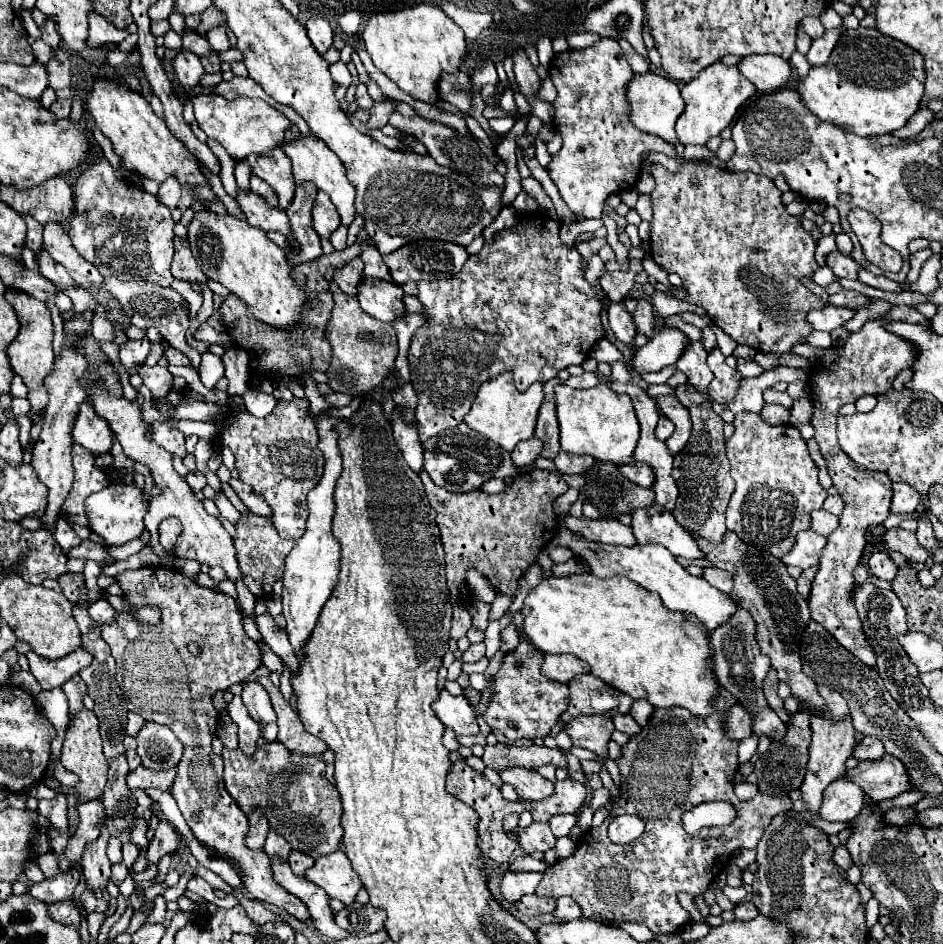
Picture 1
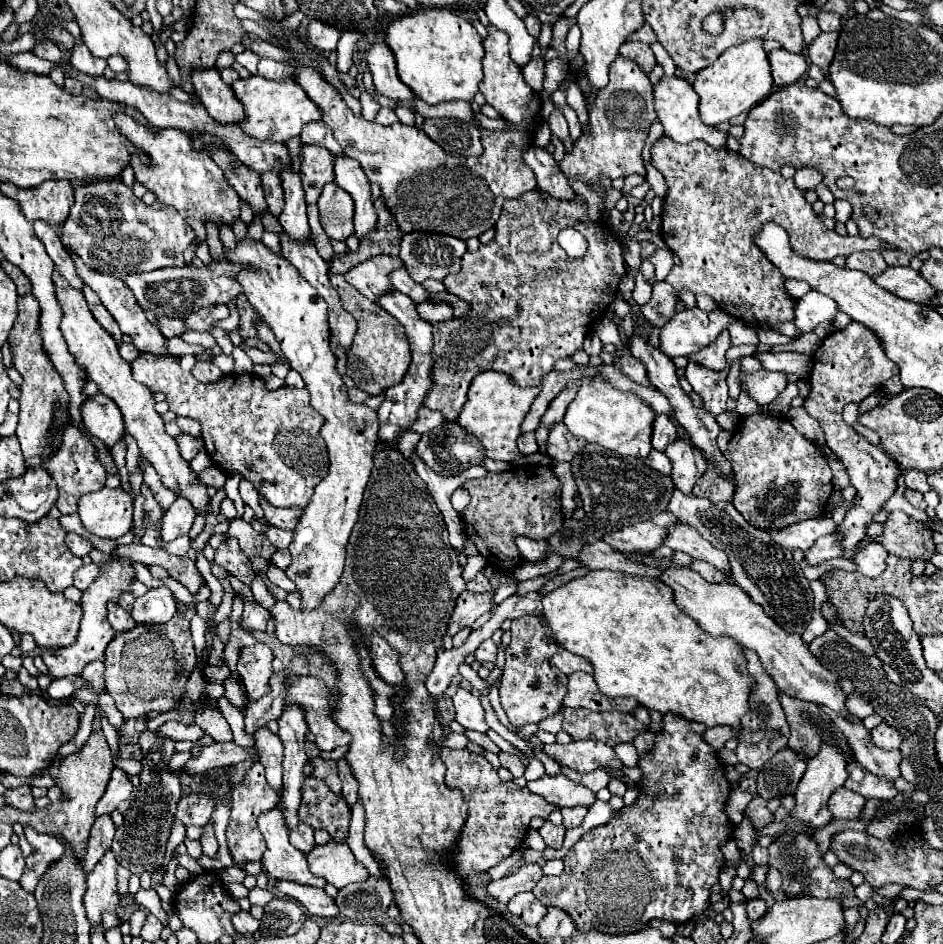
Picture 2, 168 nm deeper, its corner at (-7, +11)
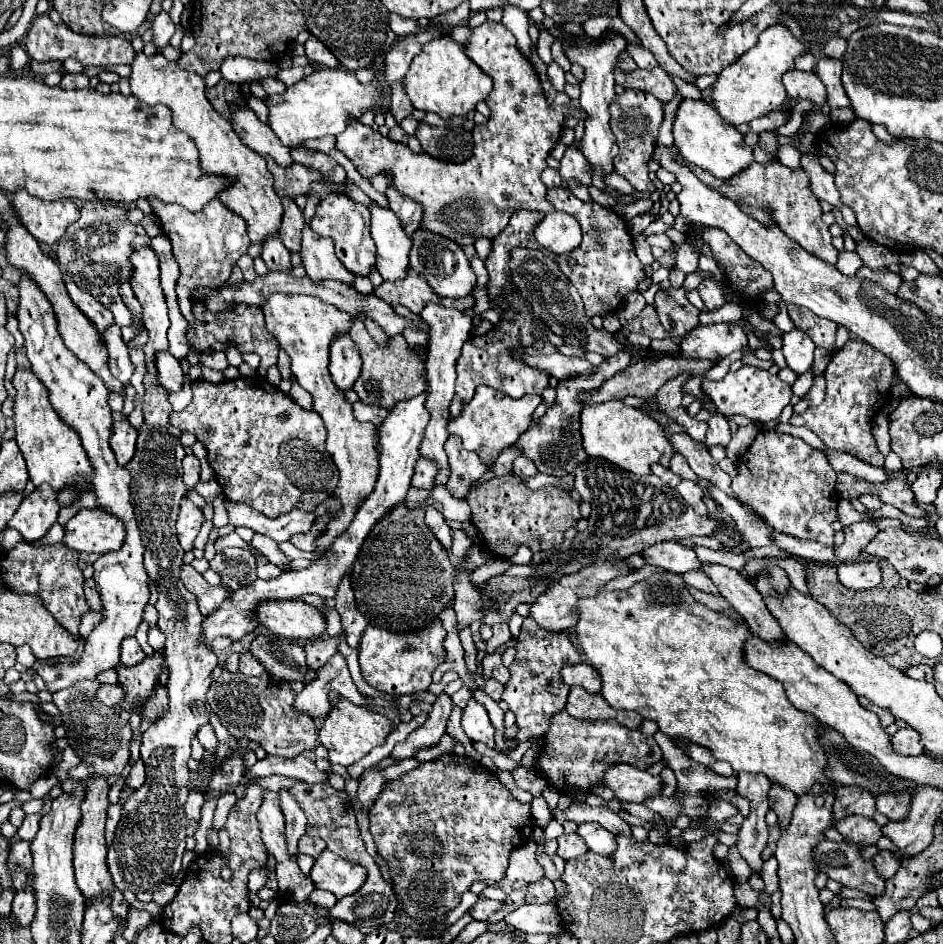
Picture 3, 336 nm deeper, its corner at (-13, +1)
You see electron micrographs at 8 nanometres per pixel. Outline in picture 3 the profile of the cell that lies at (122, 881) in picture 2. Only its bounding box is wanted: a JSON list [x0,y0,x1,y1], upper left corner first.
[112,889,130,919]

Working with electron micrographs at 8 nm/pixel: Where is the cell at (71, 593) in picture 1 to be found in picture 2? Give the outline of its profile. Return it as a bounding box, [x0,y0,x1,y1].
[74,563,98,591]

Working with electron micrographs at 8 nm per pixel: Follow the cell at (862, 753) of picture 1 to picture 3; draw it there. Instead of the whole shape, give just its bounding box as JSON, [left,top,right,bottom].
[890,727,922,755]

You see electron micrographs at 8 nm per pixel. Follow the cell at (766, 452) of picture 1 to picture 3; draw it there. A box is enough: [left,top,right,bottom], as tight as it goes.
[732,431,840,545]

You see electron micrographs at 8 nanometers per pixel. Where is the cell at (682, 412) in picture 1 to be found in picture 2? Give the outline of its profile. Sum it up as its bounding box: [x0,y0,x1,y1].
[666,439,706,493]

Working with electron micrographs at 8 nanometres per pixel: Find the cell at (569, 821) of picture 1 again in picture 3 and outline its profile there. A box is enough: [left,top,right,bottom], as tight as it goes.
[576,823,616,855]

